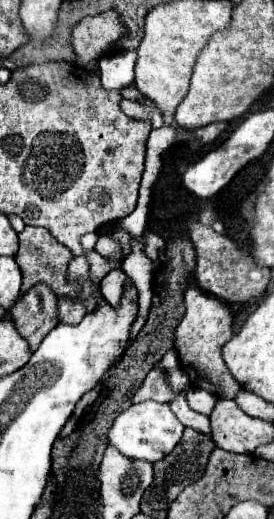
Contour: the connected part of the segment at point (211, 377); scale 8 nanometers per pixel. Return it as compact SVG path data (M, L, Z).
M194 286L184 292L184 304L186 312L176 328L174 340L174 348L180 358L180 368L188 374L192 388L208 390L218 398L234 398L240 390L240 384L232 378L220 356L220 348L232 338L232 314L228 306Z

